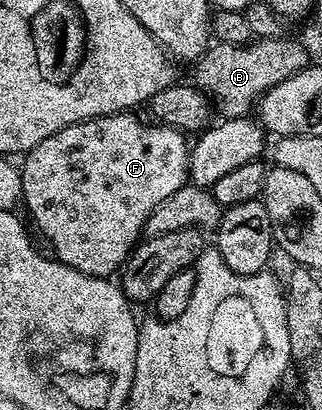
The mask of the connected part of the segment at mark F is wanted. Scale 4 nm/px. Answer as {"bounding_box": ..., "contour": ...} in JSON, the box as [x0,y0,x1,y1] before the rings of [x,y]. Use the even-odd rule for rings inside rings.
{"bounding_box":[19,112,190,277],"contour":[[[116,112],[112,116],[99,116],[93,120],[83,120],[74,126],[66,126],[66,130],[58,130],[58,134],[50,134],[50,138],[38,142],[23,157],[24,164],[19,165],[20,170],[20,194],[23,207],[28,207],[28,212],[32,215],[32,220],[36,223],[36,228],[48,239],[51,255],[55,259],[61,260],[66,266],[78,270],[82,274],[91,276],[111,277],[111,272],[119,273],[124,267],[124,261],[132,255],[132,249],[136,247],[138,241],[144,236],[144,227],[162,202],[170,198],[178,189],[189,183],[188,178],[188,153],[190,151],[190,140],[185,133],[178,131],[177,128],[161,126],[147,119],[139,120],[132,112]]]}

